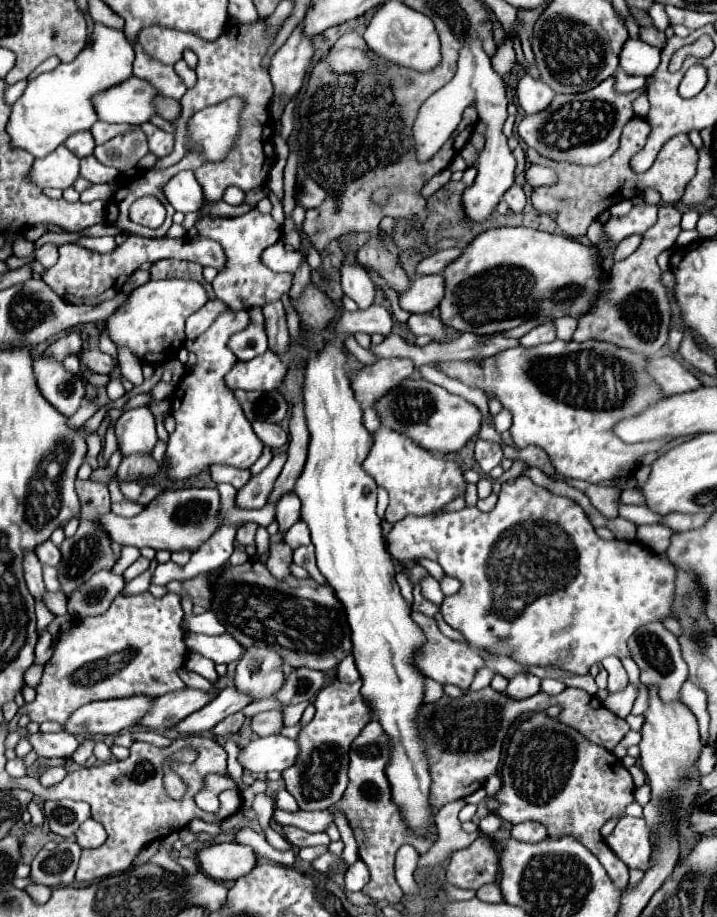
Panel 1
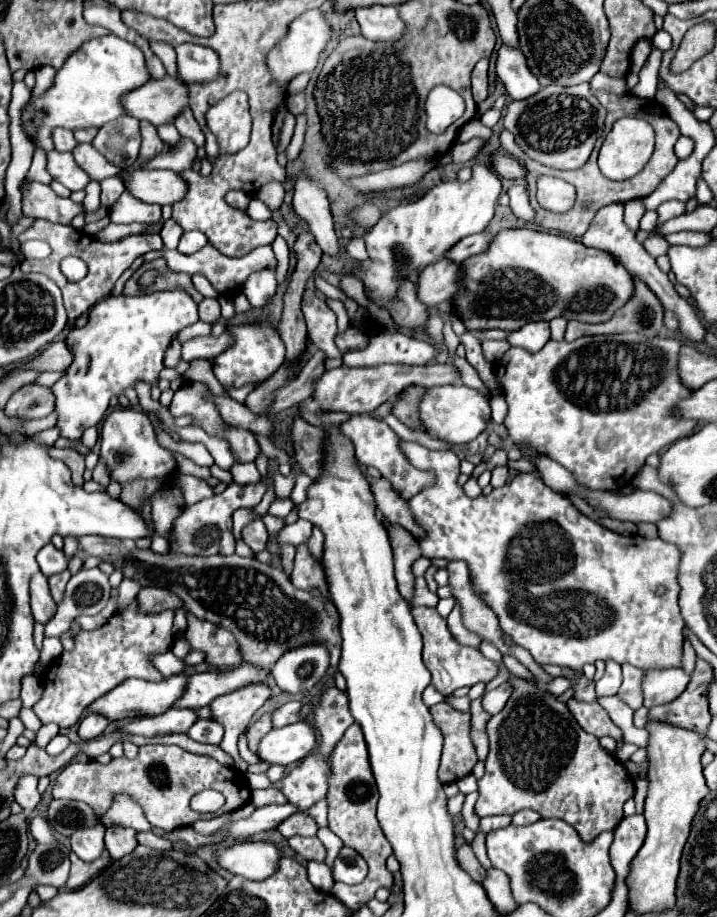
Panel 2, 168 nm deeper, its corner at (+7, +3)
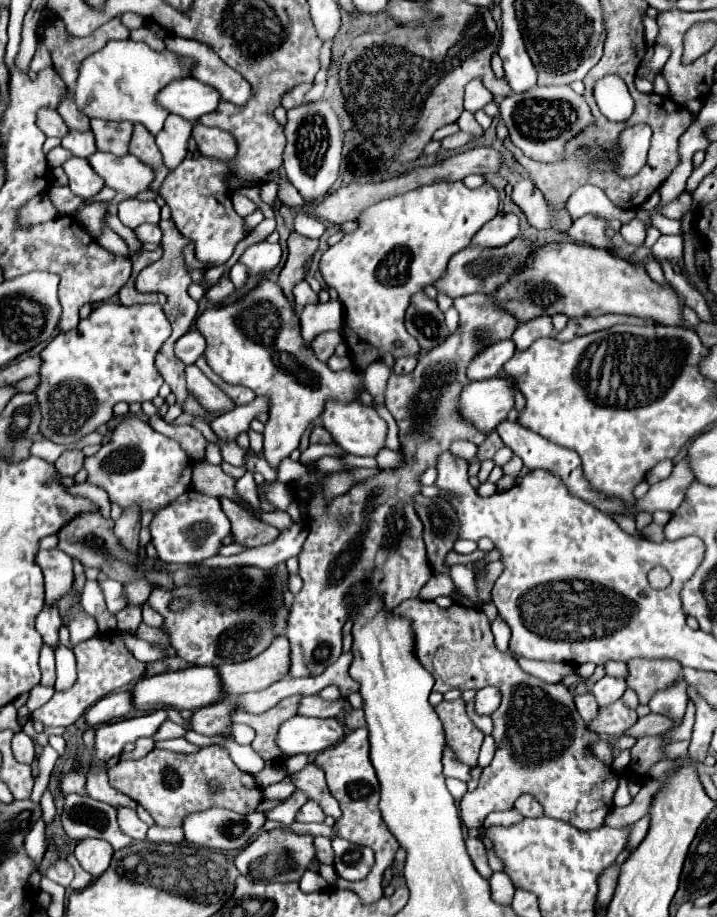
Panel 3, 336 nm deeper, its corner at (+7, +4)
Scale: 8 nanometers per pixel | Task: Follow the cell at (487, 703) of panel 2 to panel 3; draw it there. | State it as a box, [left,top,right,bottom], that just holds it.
[476,686,500,716]

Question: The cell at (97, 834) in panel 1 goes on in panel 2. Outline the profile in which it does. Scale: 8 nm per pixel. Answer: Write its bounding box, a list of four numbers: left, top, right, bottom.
[72,825,104,863]

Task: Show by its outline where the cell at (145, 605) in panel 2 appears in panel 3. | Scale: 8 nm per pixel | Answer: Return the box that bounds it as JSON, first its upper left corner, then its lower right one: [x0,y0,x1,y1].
[116,606,142,632]

